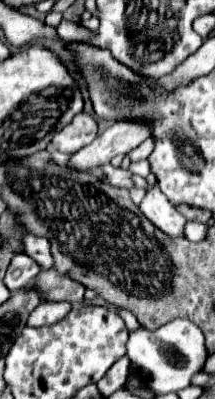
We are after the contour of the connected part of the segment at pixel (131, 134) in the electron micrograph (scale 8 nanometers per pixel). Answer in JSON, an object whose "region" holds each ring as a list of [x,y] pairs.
{"region":[[[114,123],[90,145],[72,153],[68,163],[78,171],[92,171],[94,167],[110,163],[110,159],[116,155],[126,155],[148,137],[150,127],[146,127],[144,123]]]}

